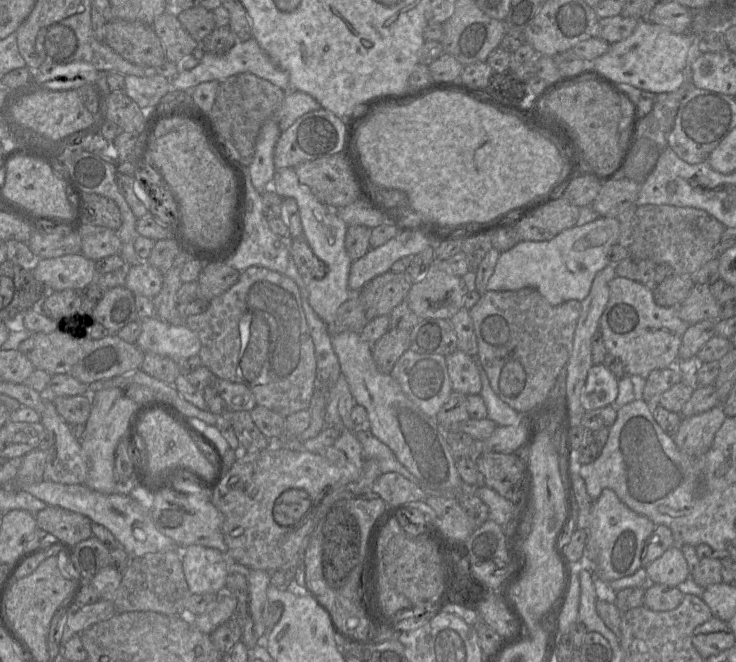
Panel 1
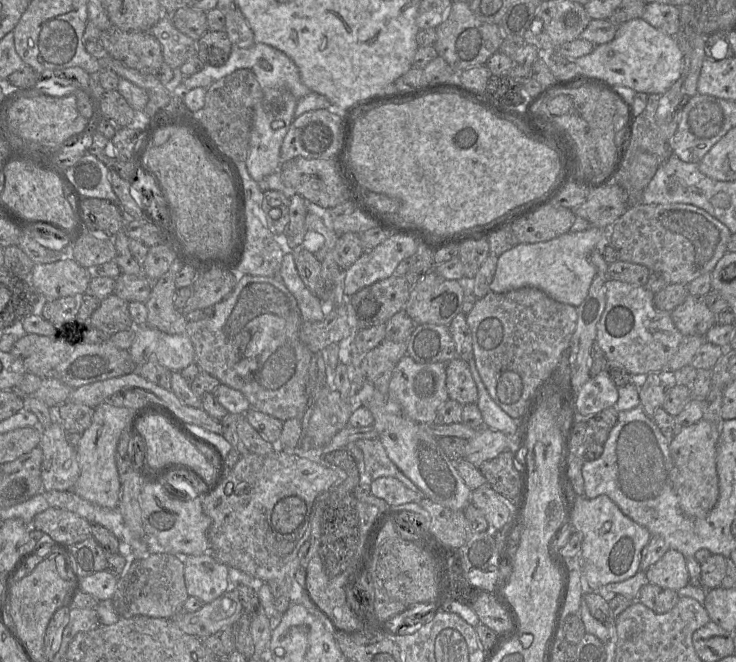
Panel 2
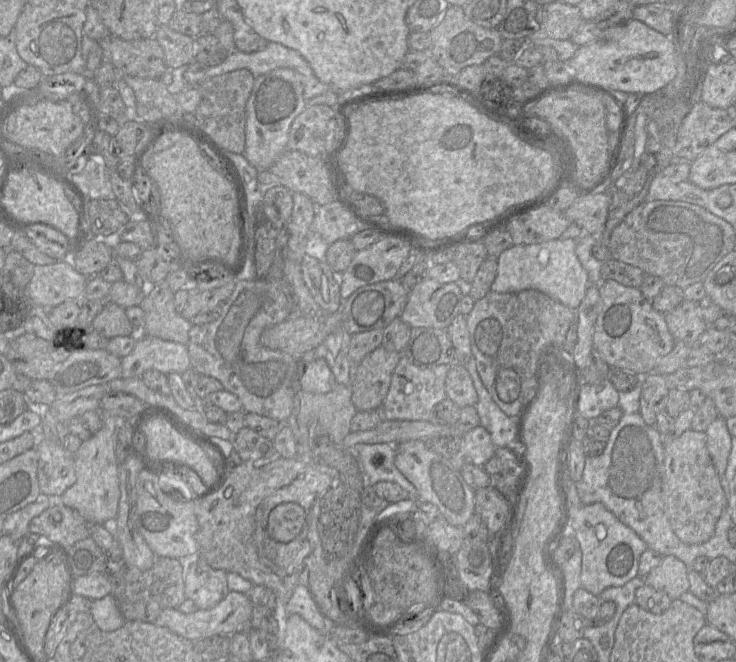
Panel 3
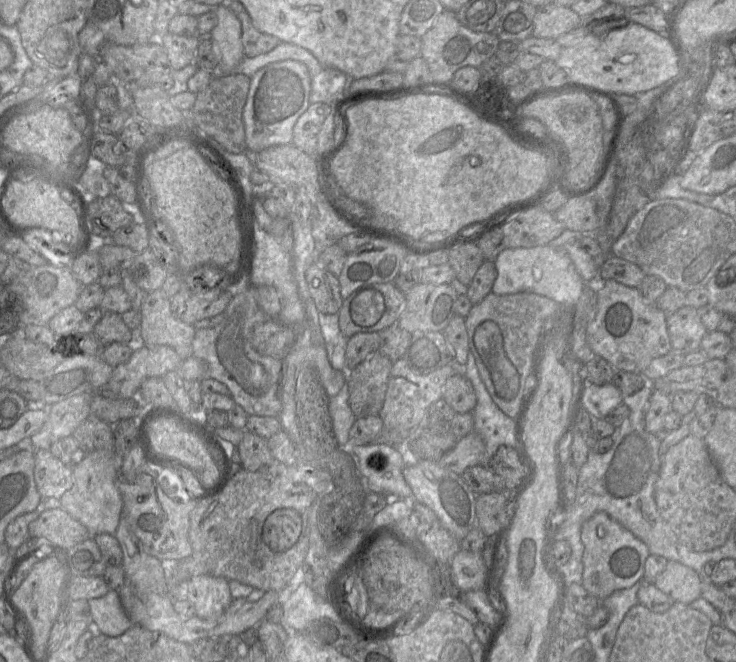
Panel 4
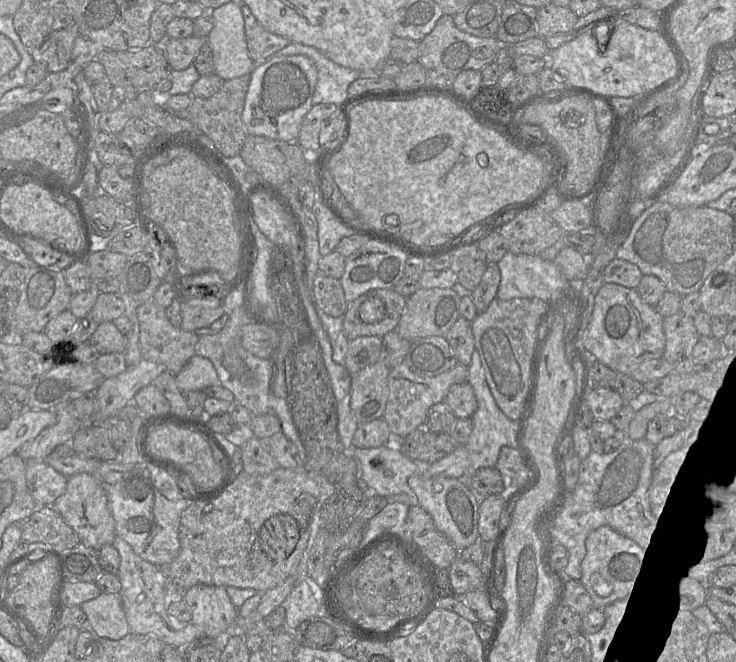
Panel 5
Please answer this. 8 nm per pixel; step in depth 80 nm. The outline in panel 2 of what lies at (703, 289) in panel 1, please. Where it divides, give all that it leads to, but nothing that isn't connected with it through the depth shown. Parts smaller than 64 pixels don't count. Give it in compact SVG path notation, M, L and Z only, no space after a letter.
M691 294L671 312L671 318L683 336L705 336L717 323L717 317L707 307L705 298Z

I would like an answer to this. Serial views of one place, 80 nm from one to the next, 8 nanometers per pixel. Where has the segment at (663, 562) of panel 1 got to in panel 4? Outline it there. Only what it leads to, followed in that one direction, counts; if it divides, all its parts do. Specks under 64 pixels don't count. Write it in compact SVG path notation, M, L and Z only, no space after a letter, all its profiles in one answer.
M668 561L653 585L669 596L673 602L690 604L701 594L702 578L692 568L677 561Z

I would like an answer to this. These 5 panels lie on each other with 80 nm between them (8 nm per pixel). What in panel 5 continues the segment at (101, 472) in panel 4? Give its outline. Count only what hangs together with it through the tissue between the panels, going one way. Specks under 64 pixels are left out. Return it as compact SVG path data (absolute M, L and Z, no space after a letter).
M88 473L68 477L65 492L52 505L74 530L80 543L95 550L110 545L116 538L116 522L112 515L105 490L99 480Z

